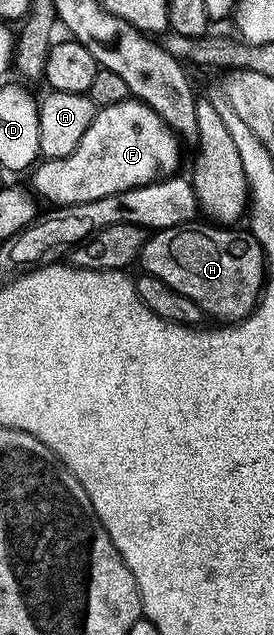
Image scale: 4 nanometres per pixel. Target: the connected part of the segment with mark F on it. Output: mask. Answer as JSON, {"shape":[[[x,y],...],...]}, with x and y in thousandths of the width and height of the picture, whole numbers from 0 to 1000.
{"shape":[[[471,156],[369,165],[343,194],[299,213],[299,225],[255,244],[150,252],[113,268],[109,298],[150,318],[321,323],[639,274],[657,260],[657,228],[661,217],[533,162]]]}

